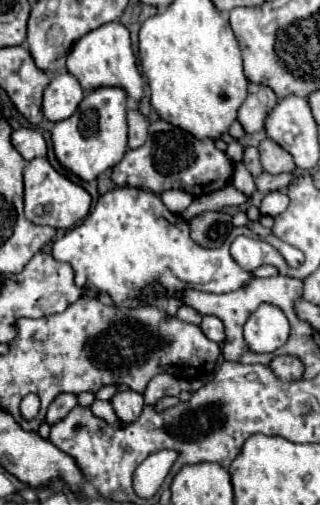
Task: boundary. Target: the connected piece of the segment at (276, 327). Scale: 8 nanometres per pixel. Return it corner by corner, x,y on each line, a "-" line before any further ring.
262,303
244,325
244,341
252,353
272,353
288,339
290,325
286,315
270,305

